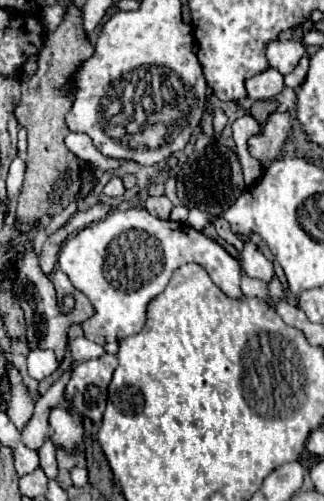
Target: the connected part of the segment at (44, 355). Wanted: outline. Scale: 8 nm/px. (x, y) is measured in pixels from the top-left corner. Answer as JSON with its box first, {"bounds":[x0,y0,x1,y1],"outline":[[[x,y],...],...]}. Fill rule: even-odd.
{"bounds":[28,350,58,380],"outline":[[[32,350],[28,354],[28,374],[34,380],[42,380],[46,376],[50,376],[54,370],[58,368],[54,354],[50,354],[50,350]]]}

